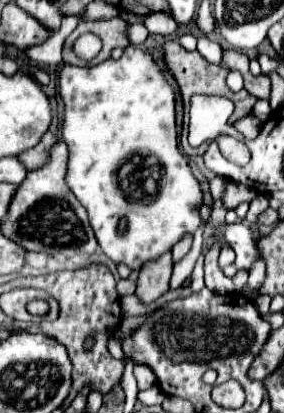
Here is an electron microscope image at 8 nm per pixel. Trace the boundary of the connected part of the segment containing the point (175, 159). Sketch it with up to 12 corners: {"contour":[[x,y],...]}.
{"contour":[[149,51],[65,65],[65,183],[113,263],[201,227]]}

